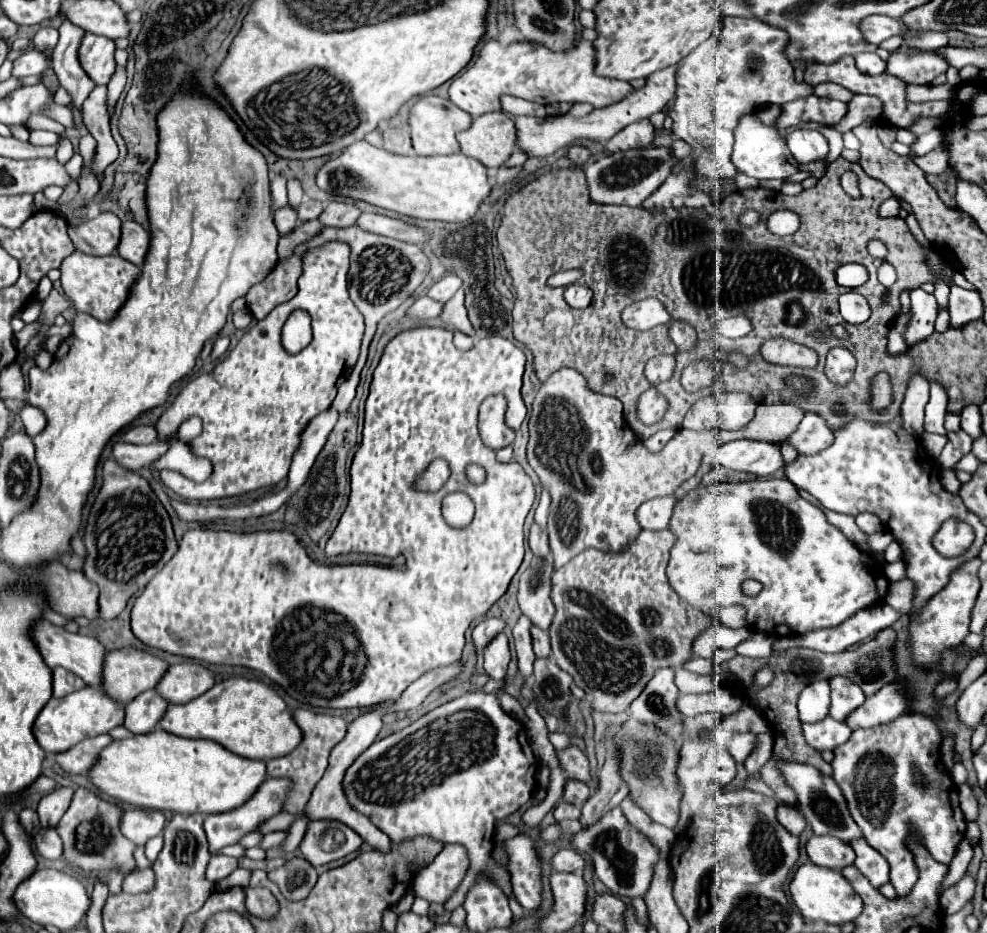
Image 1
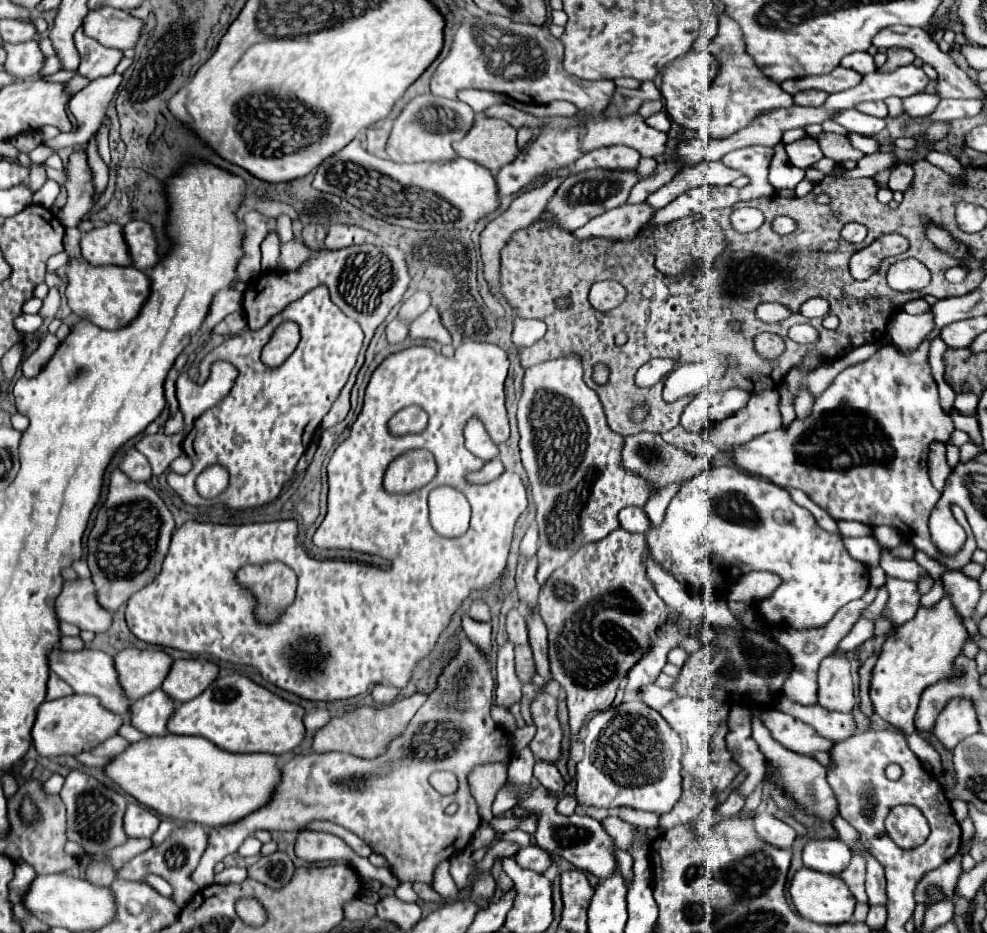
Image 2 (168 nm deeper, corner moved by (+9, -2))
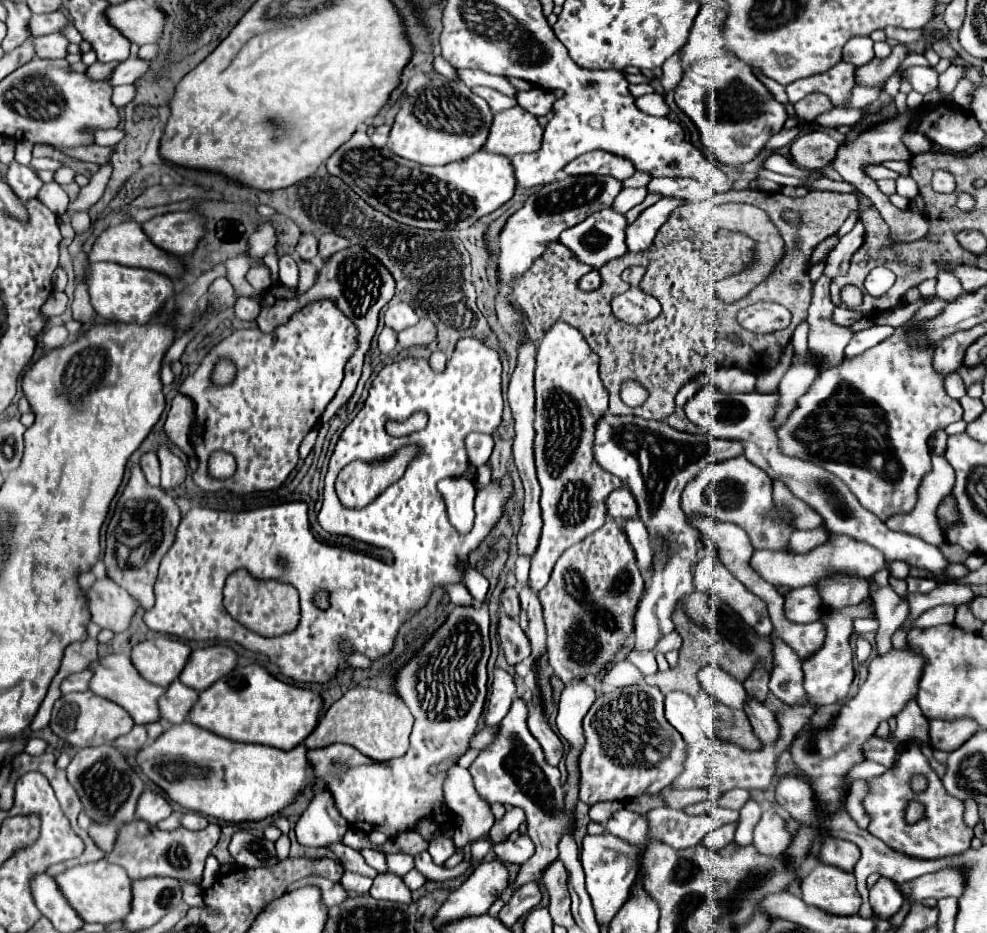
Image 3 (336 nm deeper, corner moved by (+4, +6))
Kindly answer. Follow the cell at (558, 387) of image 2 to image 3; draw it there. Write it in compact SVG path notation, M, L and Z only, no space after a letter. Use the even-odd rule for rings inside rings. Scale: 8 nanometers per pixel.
M557 323L553 329L549 329L543 339L539 341L537 349L537 369L535 369L535 467L537 467L537 479L541 483L541 509L543 509L543 531L537 545L537 551L531 559L531 573L529 573L529 585L535 591L541 591L551 571L557 563L557 559L565 553L567 547L579 543L589 533L603 527L607 519L607 497L615 491L625 487L625 483L601 469L601 465L595 461L593 455L593 443L595 443L595 431L601 417L607 413L607 389L603 387L599 379L599 357L591 351L583 335L573 329L567 323Z

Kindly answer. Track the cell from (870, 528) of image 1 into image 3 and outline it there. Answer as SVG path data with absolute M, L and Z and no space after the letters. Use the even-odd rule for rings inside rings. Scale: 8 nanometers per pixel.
M825 525L811 529L811 531L795 531L789 541L789 551L791 553L809 553L811 549L823 545L829 539L829 535L831 533Z

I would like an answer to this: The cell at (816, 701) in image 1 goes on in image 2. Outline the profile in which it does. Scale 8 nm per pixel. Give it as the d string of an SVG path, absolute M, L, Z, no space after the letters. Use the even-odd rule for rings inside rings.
M870 587L868 593L866 593L862 599L852 601L852 603L848 603L846 607L842 607L842 609L834 615L834 619L832 619L828 625L818 627L818 629L782 629L782 625L768 625L768 631L770 631L772 639L774 639L778 645L782 645L782 647L786 649L786 653L790 653L790 659L794 661L794 669L792 669L790 677L786 679L786 683L784 683L784 687L782 687L782 691L784 691L790 699L794 699L794 701L798 701L798 703L802 703L802 705L814 705L814 703L816 703L816 687L818 687L818 685L816 685L816 671L818 671L820 661L822 661L826 655L830 655L830 653L838 647L838 641L840 641L842 637L846 637L846 633L848 633L848 631L854 627L854 623L858 621L860 613L874 601L874 597L878 595L878 589L880 589L880 587Z

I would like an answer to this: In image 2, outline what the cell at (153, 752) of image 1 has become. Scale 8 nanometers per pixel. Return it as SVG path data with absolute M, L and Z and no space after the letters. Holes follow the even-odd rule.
M172 733L164 737L146 737L138 743L132 743L130 749L120 753L106 765L106 773L118 787L122 787L122 791L130 793L144 807L156 811L158 815L164 815L176 821L200 823L204 827L232 825L234 821L240 821L246 815L254 813L256 809L268 805L282 779L276 755L228 753L202 737L186 737L186 735L172 735Z

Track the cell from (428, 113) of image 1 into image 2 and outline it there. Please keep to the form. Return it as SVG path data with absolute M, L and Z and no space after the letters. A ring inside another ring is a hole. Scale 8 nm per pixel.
M432 93L414 97L400 117L394 121L388 137L386 153L396 163L422 163L422 161L450 161L456 157L452 143L462 141L474 123L474 111L470 105L458 99L446 99Z

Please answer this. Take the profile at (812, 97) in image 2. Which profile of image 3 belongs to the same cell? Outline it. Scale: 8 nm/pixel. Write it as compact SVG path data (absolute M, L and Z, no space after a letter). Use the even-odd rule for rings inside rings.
M809 93L807 97L803 97L801 101L795 103L795 111L801 119L805 119L807 123L815 121L821 113L833 109L833 103L829 101L827 95L823 93Z

